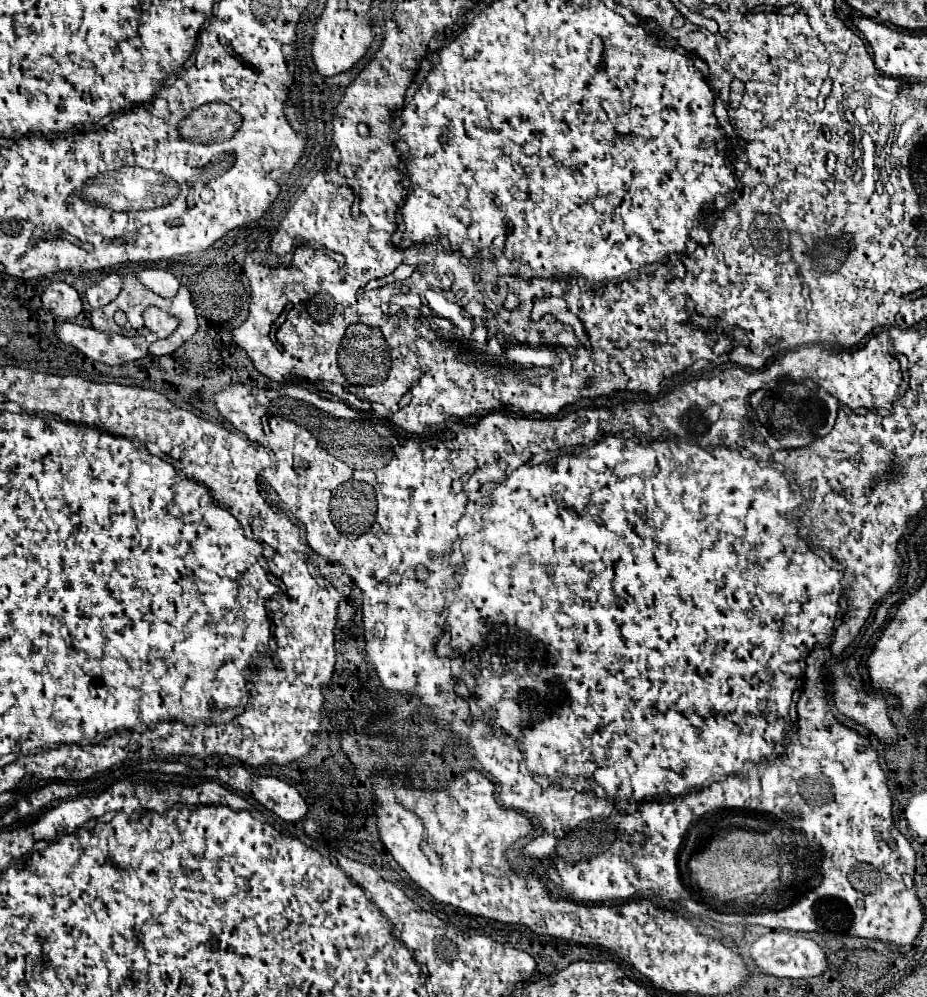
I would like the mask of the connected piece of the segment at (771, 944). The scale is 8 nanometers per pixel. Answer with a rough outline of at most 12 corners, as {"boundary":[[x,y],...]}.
{"boundary":[[770,931],[750,947],[758,969],[816,977],[826,957],[814,939]]}

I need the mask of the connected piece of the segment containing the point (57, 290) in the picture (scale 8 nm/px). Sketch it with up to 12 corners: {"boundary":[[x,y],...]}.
{"boundary":[[50,283],[42,303],[62,321],[84,311],[78,291]]}

